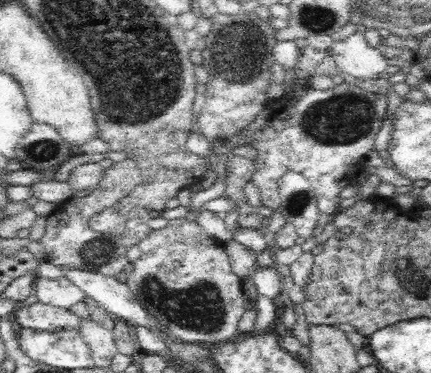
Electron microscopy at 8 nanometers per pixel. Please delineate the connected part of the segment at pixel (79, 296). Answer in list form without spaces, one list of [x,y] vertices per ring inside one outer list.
[[[37,276],[34,282],[34,294],[41,304],[57,308],[70,309],[83,302],[88,296],[69,279],[45,279]]]

